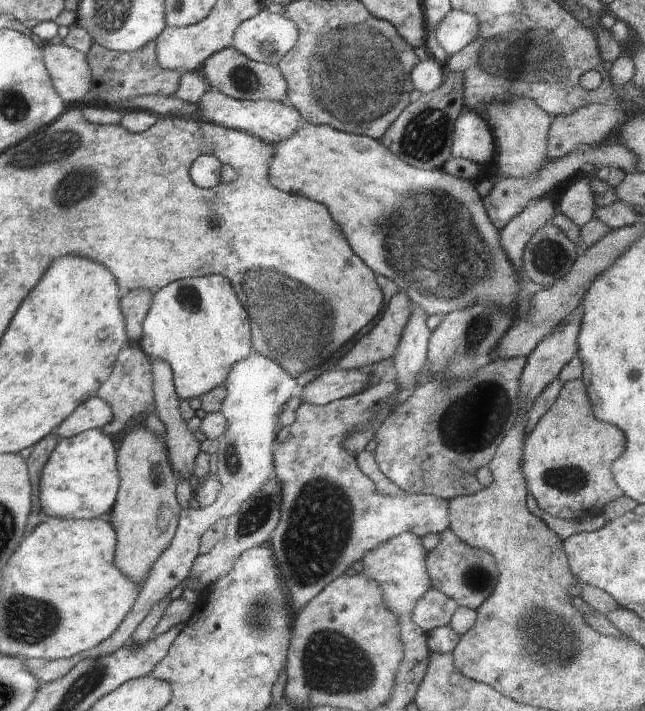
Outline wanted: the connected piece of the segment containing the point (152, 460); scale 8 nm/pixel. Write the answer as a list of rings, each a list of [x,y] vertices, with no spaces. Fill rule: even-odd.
[[[135,427],[121,440],[117,452],[119,489],[114,506],[109,512],[109,523],[113,526],[117,538],[114,564],[123,575],[129,576],[129,579],[140,585],[145,576],[149,575],[150,567],[153,567],[161,552],[169,547],[177,529],[181,507],[176,499],[177,478],[169,461],[164,437],[158,437],[148,427]]]

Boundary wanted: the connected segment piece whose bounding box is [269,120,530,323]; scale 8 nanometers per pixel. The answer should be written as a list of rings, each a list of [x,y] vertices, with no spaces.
[[[301,120],[300,126],[290,138],[281,140],[274,145],[274,158],[269,166],[270,184],[274,184],[276,188],[280,188],[284,192],[296,192],[296,194],[302,194],[302,196],[306,196],[310,200],[316,200],[316,202],[324,204],[328,208],[328,212],[332,214],[334,222],[346,234],[354,254],[360,256],[374,274],[382,274],[382,276],[393,280],[399,292],[405,292],[416,309],[423,310],[426,315],[446,316],[453,310],[465,309],[483,301],[497,301],[502,307],[511,309],[511,314],[514,315],[514,323],[517,320],[521,320],[522,323],[527,322],[528,310],[530,310],[528,305],[529,296],[522,286],[526,270],[522,264],[512,263],[500,246],[499,238],[501,236],[499,235],[499,230],[493,224],[490,224],[489,216],[484,214],[483,200],[480,200],[480,204],[478,204],[478,191],[476,191],[474,181],[469,181],[468,179],[458,180],[457,177],[444,178],[444,176],[436,176],[436,174],[444,174],[444,171],[421,169],[407,165],[393,152],[390,152],[388,148],[384,148],[384,145],[378,139],[362,134],[345,133],[330,125],[315,125],[310,121]]]

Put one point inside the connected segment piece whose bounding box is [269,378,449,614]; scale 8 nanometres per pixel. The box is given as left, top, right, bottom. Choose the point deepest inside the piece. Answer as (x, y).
(331, 515)

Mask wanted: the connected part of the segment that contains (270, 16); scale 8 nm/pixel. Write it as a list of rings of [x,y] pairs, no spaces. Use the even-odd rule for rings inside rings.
[[[264,7],[258,14],[238,25],[233,36],[233,47],[250,60],[276,67],[280,59],[288,51],[294,49],[298,33],[296,23],[284,15],[271,12]]]

